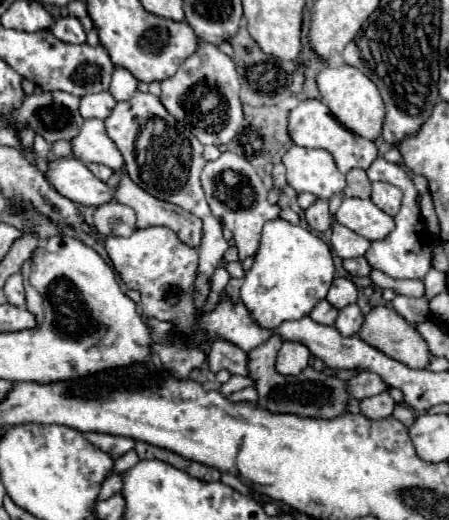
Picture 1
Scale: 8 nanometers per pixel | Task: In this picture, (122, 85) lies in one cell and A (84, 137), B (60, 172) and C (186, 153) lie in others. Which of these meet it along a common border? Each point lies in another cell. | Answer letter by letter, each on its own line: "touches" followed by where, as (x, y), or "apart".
A: apart
B: apart
C: touches (128, 99)

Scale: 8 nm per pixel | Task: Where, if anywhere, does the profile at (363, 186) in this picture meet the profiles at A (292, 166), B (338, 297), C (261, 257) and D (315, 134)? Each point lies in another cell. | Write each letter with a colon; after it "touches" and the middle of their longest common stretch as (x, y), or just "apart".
A: touches (345, 183)
B: apart
C: apart
D: touches (355, 167)

